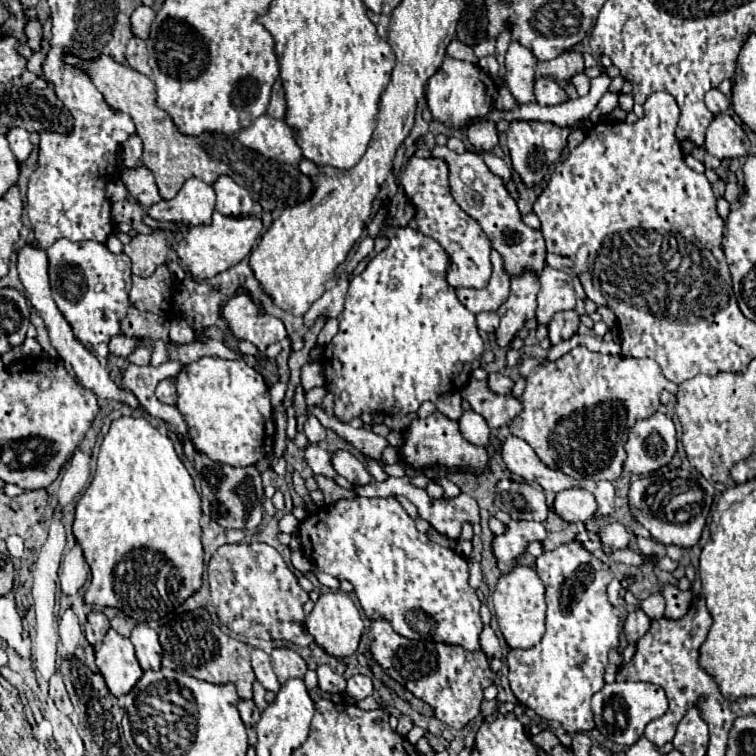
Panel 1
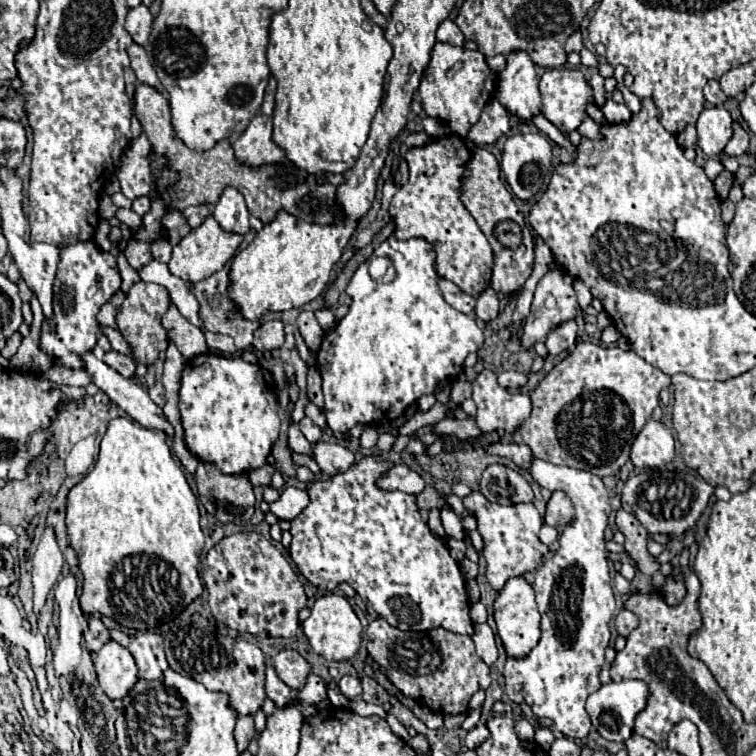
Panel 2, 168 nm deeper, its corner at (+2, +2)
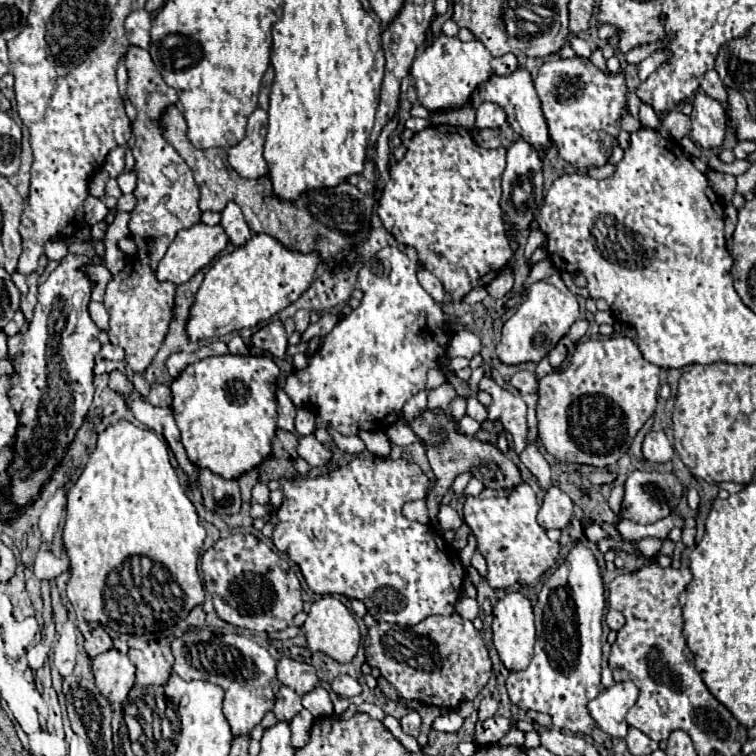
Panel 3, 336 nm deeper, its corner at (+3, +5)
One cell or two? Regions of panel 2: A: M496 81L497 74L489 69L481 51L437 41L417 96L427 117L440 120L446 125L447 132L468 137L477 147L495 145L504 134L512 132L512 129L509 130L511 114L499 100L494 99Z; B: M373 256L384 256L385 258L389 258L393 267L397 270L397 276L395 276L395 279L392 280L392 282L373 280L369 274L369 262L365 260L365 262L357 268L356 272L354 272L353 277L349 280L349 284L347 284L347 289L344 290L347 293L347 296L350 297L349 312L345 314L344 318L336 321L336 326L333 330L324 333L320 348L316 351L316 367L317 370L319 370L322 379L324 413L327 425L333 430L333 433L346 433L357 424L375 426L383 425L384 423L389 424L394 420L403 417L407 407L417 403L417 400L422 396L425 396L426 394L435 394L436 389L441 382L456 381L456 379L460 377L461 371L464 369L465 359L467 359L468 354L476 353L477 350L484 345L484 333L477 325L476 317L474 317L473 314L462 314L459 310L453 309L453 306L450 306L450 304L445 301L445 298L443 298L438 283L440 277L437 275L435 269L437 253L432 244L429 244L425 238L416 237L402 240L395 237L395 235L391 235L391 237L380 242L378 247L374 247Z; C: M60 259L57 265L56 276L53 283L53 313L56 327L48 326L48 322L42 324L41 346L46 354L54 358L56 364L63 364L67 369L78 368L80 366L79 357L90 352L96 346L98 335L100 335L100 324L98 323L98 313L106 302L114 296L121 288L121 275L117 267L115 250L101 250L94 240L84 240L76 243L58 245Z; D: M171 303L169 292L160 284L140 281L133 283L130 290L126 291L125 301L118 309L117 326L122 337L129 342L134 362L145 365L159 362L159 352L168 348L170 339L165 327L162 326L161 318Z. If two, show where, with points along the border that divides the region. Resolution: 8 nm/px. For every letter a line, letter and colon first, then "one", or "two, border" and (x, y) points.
A: two, border (493, 99), (483, 107), (478, 119), (466, 133), (467, 136)
B: one
C: one
D: one

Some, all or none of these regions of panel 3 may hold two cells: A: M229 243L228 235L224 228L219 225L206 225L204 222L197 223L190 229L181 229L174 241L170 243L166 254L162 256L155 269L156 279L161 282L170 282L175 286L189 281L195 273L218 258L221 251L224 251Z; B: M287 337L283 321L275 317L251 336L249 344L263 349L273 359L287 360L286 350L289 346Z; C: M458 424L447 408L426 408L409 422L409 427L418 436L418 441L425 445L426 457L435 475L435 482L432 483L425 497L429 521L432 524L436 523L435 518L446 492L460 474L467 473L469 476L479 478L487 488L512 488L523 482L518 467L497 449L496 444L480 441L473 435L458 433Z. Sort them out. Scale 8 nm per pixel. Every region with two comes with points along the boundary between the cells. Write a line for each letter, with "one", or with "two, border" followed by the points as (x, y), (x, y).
A: one
B: one
C: one

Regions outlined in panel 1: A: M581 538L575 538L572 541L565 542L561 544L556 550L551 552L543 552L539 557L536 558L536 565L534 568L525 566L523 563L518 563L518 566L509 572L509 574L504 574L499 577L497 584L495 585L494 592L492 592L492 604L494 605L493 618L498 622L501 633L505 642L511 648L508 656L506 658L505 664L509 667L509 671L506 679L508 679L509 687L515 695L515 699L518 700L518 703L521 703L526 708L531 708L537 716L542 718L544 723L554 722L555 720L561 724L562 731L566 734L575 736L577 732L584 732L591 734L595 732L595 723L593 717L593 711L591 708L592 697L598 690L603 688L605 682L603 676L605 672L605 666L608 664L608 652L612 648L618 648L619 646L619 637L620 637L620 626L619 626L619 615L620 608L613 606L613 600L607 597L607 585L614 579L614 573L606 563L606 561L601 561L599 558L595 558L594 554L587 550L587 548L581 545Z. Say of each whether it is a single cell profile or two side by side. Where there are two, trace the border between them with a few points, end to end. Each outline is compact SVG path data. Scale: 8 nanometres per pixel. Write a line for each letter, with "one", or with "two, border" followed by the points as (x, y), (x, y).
A: two, border (534, 568), (544, 588), (545, 630), (538, 642), (531, 647), (511, 649)

